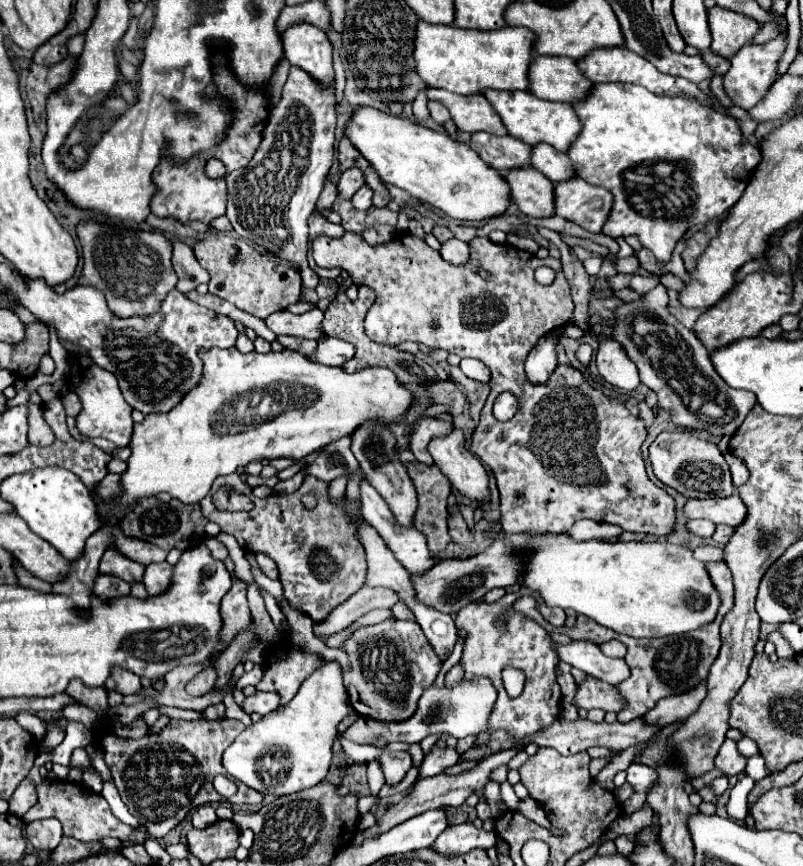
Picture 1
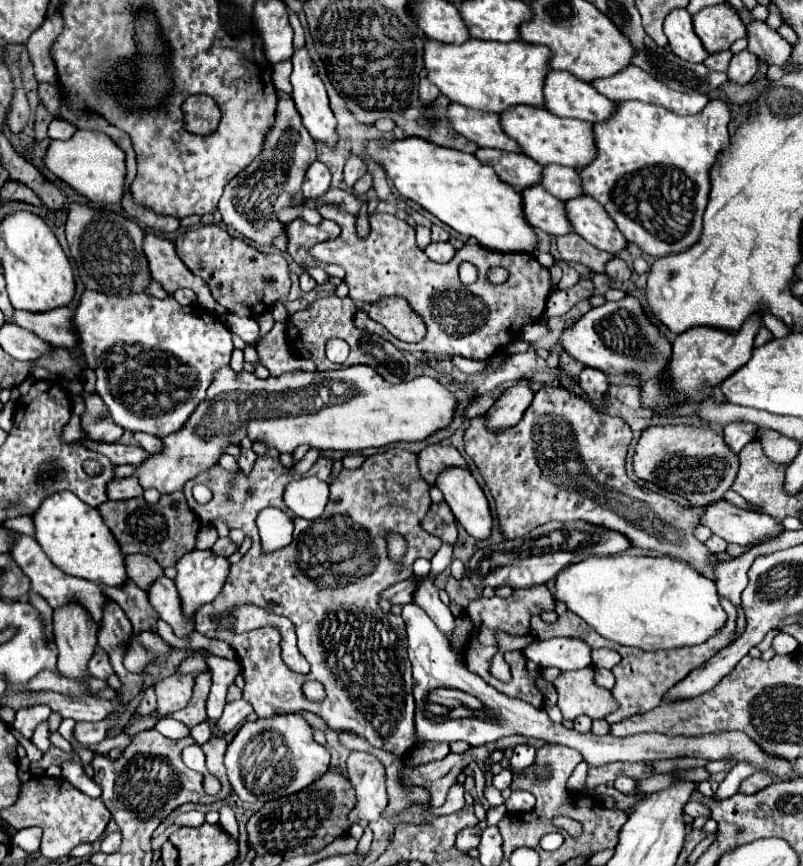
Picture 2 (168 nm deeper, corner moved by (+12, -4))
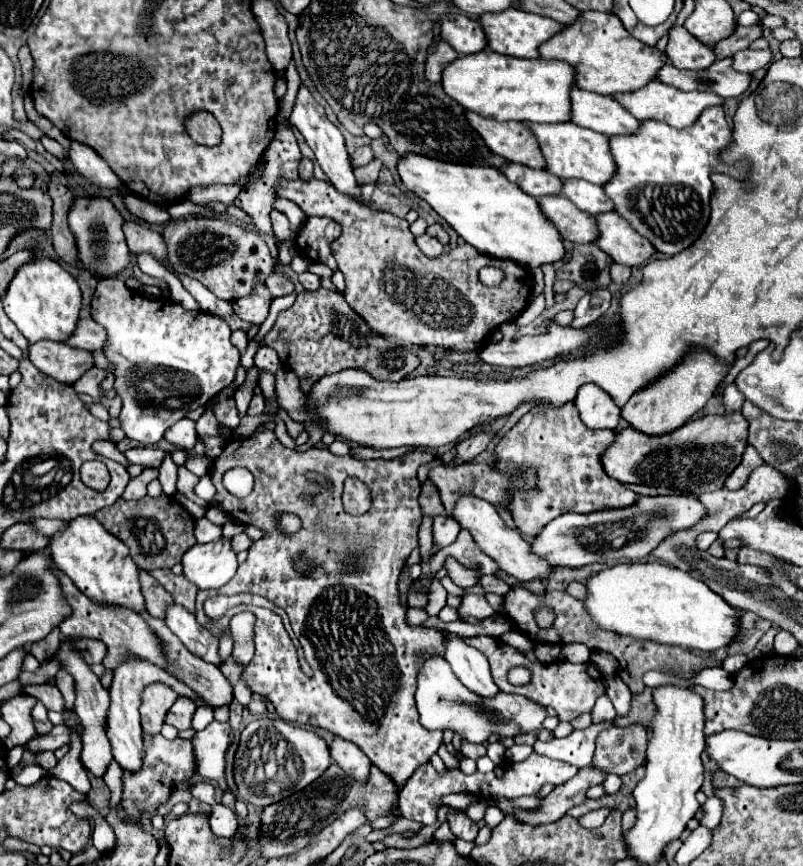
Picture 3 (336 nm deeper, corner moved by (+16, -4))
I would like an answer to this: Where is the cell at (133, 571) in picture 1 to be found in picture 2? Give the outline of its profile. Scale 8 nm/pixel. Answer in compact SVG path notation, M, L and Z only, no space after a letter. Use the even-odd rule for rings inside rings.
M128 580L124 584L124 588L108 588L106 584L100 584L100 588L104 588L104 594L112 600L116 600L122 610L126 612L128 620L132 622L134 630L146 630L146 628L156 628L156 620L158 614L156 610L152 610L146 592L140 590L136 584L132 584L132 580Z

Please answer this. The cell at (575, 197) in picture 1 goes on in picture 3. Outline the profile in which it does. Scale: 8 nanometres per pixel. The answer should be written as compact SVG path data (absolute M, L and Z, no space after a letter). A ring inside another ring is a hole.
M616 212L598 214L598 228L600 240L596 240L598 248L604 250L614 262L626 266L640 266L648 262L656 250L648 242L648 238L640 236L622 216Z

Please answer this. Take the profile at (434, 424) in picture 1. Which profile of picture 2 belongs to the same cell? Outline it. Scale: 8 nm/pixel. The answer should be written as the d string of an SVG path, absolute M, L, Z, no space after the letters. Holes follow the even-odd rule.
M430 444L424 450L418 452L418 468L420 474L424 476L424 480L428 484L434 484L438 472L444 466L462 466L468 468L464 458L460 456L460 452L454 446L444 446L444 444Z

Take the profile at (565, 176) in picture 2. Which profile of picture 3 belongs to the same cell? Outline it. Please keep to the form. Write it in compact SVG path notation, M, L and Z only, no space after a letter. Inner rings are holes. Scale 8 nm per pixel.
M564 180L562 196L572 200L580 210L590 212L594 216L614 210L604 190L596 184L588 184L586 180Z

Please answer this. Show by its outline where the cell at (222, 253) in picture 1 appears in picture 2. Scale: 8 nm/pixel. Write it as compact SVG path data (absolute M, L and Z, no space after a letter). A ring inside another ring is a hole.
M216 224L188 230L180 240L176 240L176 252L182 262L208 284L214 300L230 314L256 318L264 312L270 312L274 304L286 298L290 292L288 266L280 252L264 256L246 242L232 238Z

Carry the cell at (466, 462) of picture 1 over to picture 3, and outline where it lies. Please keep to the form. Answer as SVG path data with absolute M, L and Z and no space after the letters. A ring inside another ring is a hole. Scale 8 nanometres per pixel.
M460 496L456 508L454 508L454 518L458 520L458 524L466 530L470 530L472 538L476 540L476 544L498 564L500 570L504 570L506 574L510 574L512 578L516 578L518 582L532 582L532 580L548 580L550 574L554 572L554 568L540 556L534 556L530 544L526 538L520 536L518 530L508 528L502 518L498 516L496 508L486 502L480 500L476 496Z

